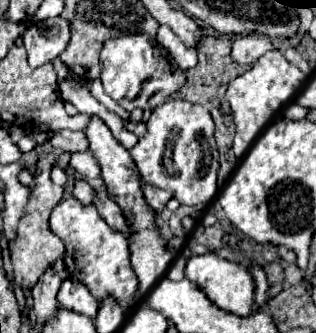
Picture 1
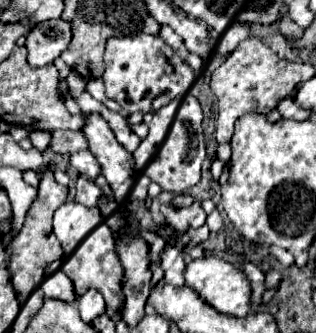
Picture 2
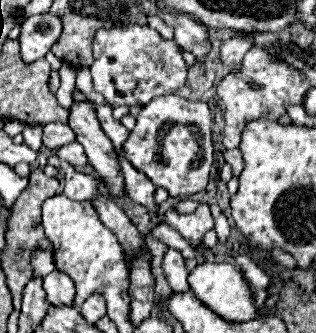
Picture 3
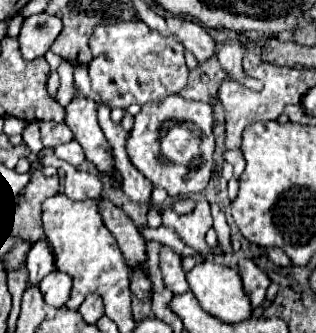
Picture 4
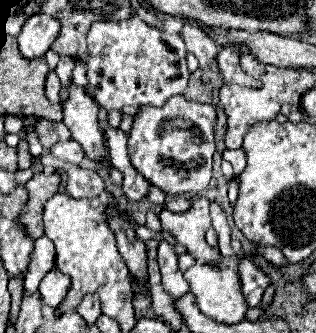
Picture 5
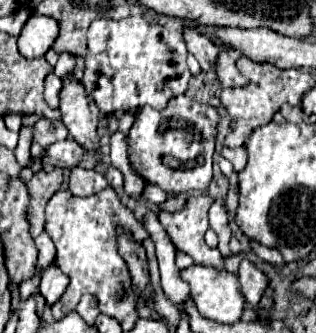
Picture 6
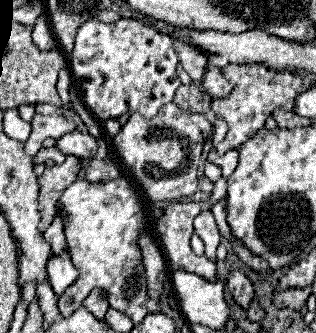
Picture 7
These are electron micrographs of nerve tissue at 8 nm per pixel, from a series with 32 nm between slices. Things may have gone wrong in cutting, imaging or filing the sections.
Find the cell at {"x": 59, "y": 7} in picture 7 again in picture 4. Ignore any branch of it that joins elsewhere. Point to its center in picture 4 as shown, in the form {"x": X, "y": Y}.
{"x": 93, "y": 0}

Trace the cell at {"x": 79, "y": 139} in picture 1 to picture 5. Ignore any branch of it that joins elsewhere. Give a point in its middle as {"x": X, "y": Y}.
{"x": 50, "y": 132}

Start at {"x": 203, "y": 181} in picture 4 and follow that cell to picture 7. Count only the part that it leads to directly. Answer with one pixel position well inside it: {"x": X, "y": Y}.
{"x": 160, "y": 158}

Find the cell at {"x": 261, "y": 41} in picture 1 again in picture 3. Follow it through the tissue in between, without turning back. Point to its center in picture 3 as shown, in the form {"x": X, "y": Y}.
{"x": 233, "y": 52}

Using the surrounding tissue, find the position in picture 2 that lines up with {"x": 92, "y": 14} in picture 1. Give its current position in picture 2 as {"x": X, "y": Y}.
{"x": 96, "y": 16}

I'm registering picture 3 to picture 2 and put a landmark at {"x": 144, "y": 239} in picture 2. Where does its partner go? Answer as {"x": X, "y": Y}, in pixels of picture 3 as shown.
{"x": 150, "y": 243}

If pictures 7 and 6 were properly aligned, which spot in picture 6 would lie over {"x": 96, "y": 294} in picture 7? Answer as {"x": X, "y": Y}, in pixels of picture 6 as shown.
{"x": 85, "y": 300}

